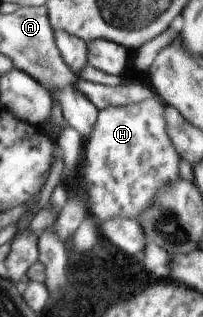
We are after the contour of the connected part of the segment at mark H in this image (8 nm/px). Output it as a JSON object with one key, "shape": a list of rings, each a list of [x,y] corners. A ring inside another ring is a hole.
{"shape":[[[161,98],[128,106],[108,107],[99,114],[91,137],[86,140],[82,179],[92,214],[100,222],[114,217],[140,220],[155,194],[168,182],[180,178],[180,157],[168,132],[166,103]]]}

